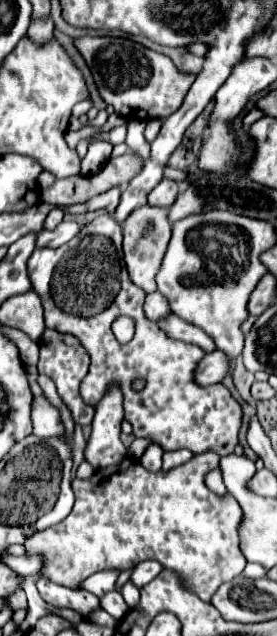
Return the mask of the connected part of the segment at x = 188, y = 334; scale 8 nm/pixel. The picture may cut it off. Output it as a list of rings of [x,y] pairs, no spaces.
[[[170,316],[166,318],[166,322],[160,322],[160,326],[166,330],[166,334],[170,334],[174,340],[182,340],[182,342],[188,342],[188,344],[196,344],[200,346],[206,354],[214,352],[216,350],[216,344],[214,340],[204,332],[200,330],[198,326],[190,324],[190,322],[184,322],[182,318],[178,316]]]

